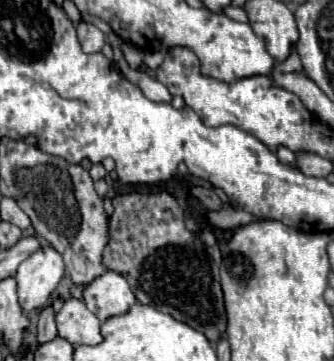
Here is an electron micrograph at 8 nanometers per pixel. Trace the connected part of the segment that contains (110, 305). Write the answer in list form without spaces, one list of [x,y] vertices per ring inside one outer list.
[[[107,270],[83,288],[83,302],[103,322],[127,312],[127,308],[135,304],[135,294],[121,274]]]

